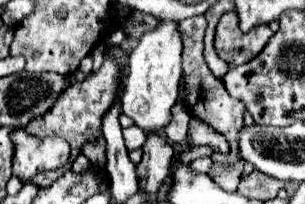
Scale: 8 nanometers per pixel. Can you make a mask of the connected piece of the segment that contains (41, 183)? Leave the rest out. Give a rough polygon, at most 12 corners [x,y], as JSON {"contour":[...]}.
{"contour":[[73,161],[54,171],[38,173],[29,183],[49,187],[70,170]]}

